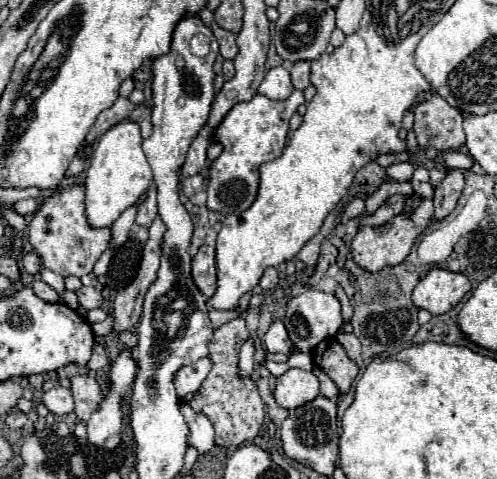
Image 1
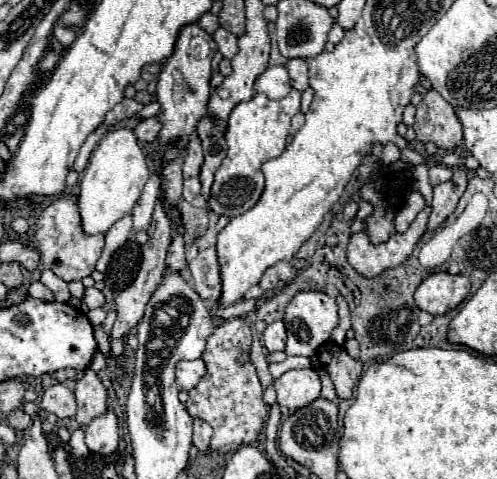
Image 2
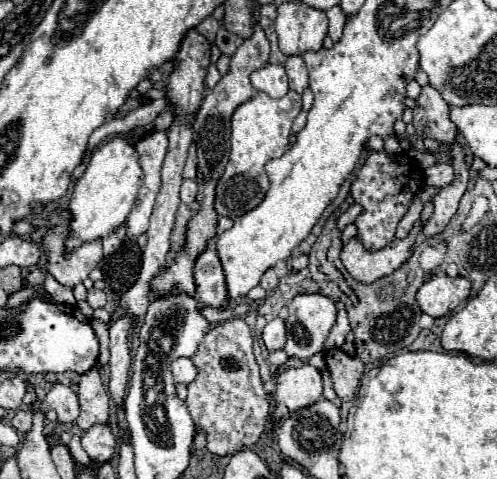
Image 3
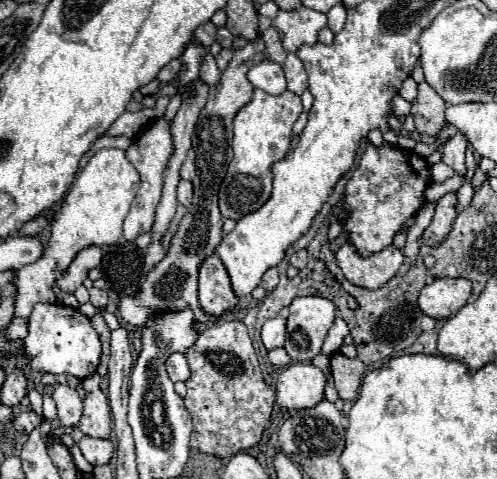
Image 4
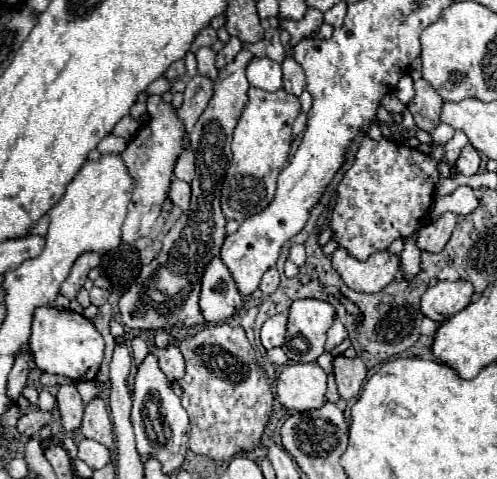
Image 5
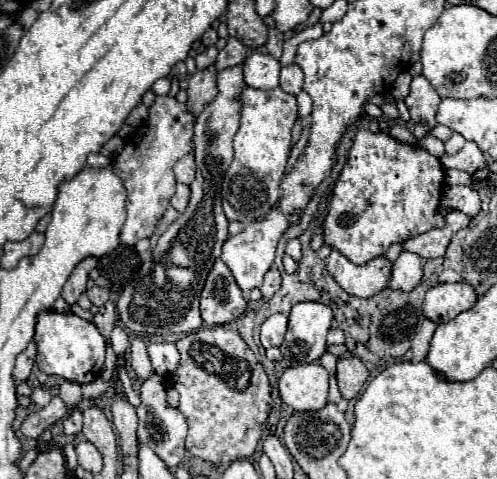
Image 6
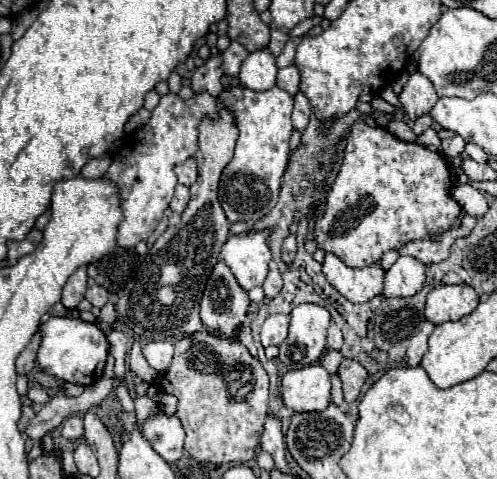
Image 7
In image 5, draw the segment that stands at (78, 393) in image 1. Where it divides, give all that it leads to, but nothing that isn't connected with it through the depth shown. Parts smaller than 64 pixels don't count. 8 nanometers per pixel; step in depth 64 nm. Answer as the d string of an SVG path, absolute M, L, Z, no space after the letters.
M92 398L92 400L84 406L84 420L82 420L80 432L82 432L86 438L98 440L98 442L102 442L102 444L114 444L110 414L108 414L106 402L104 402L102 398Z

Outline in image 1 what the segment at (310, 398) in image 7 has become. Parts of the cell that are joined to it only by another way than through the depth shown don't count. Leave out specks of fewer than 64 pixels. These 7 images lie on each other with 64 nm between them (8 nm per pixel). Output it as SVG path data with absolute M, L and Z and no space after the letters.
M290 368L276 378L274 400L280 408L298 408L318 396L318 378L300 368Z

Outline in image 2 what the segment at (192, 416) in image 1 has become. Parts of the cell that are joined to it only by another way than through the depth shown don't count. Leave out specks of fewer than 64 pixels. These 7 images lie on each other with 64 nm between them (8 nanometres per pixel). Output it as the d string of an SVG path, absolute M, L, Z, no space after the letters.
M194 418L194 446L198 450L208 450L212 438L212 426L200 418Z

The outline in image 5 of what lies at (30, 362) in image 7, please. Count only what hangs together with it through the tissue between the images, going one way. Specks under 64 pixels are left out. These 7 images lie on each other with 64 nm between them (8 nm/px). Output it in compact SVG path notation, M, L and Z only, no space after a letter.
M20 354L16 358L16 362L14 362L14 368L10 370L6 394L8 394L8 398L12 402L16 402L22 396L22 390L26 386L26 378L28 378L28 358L30 358L30 354Z

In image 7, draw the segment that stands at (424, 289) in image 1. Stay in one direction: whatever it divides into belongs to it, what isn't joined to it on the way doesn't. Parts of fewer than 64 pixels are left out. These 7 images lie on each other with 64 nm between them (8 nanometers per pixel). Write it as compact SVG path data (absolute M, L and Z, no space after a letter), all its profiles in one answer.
M442 284L428 292L424 316L432 324L460 320L460 316L466 316L468 312L472 312L478 302L480 298L474 292L474 288L466 284L458 284L458 286Z

